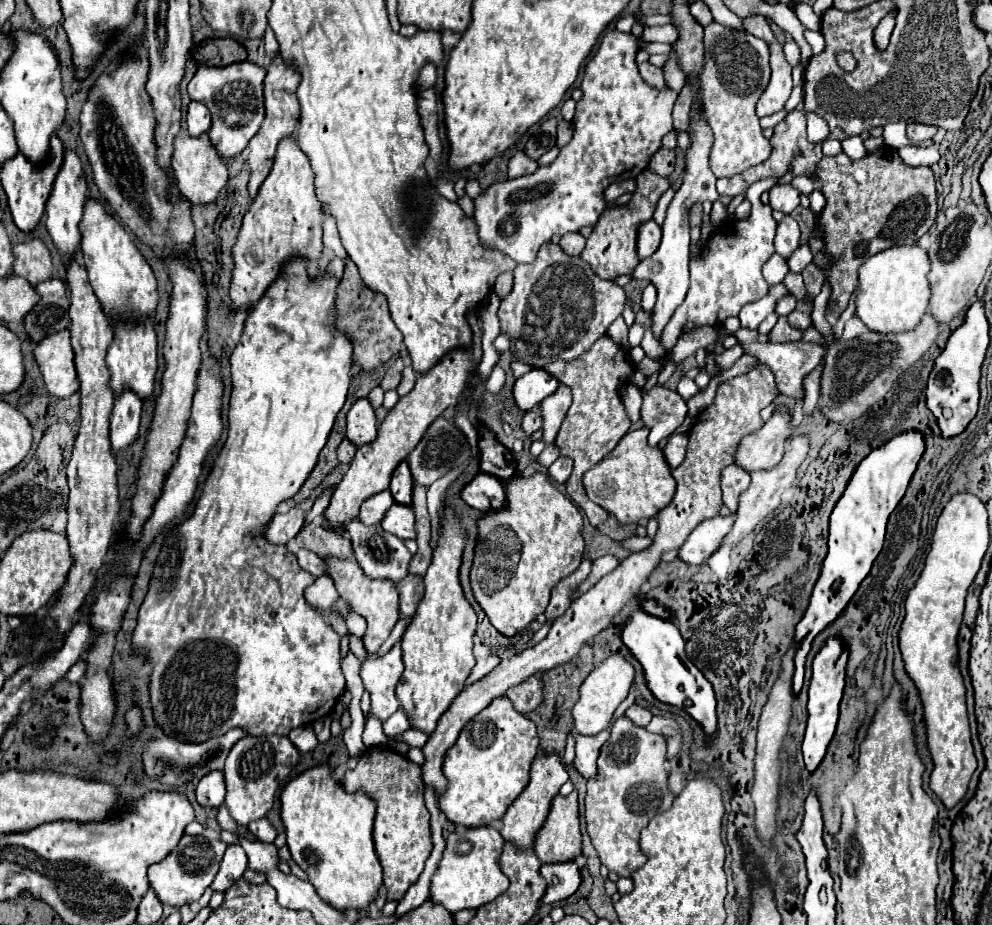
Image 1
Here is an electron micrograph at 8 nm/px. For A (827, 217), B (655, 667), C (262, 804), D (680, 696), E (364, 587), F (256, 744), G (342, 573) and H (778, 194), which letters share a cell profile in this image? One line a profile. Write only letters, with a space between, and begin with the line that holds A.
A
B D
C F
E G
H

